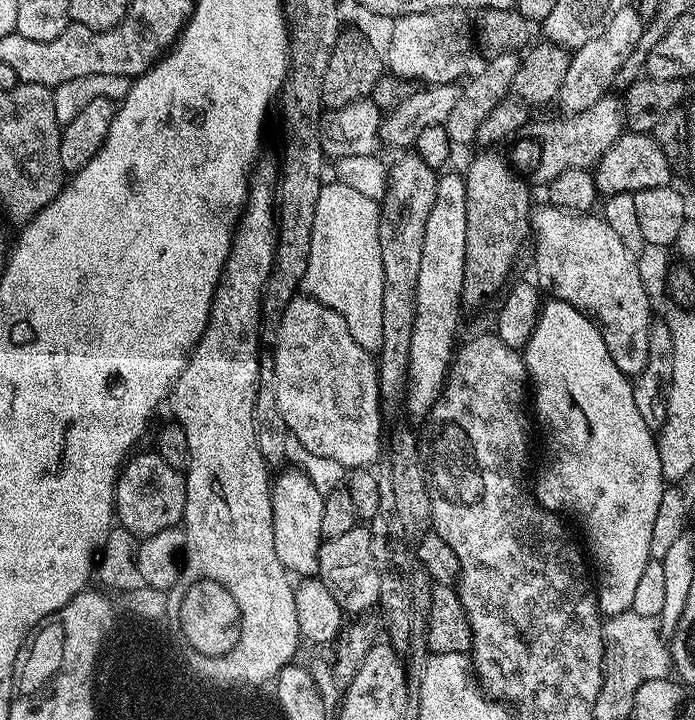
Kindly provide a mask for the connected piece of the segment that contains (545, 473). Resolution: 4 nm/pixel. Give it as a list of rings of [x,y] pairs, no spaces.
[[[555,298],[549,301],[540,308],[536,328],[522,350],[534,396],[536,392],[535,415],[537,412],[548,427],[548,461],[536,480],[534,476],[534,495],[543,508],[557,514],[569,508],[584,523],[592,552],[601,564],[600,580],[598,576],[600,611],[605,617],[617,616],[631,609],[637,583],[648,560],[652,559],[654,518],[666,487],[662,462],[658,462],[653,429],[646,426],[634,404],[633,381],[614,366],[614,358],[610,358],[610,350],[606,350],[606,342],[595,320],[566,302]]]

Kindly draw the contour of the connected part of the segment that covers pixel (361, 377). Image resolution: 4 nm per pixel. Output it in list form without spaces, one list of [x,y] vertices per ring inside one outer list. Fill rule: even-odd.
[[[297,294],[286,306],[283,313],[278,316],[280,325],[276,328],[276,346],[274,346],[274,373],[277,374],[277,398],[278,410],[281,417],[285,419],[285,428],[288,428],[294,437],[295,443],[300,443],[308,451],[307,455],[312,458],[330,459],[340,462],[345,470],[358,468],[367,469],[372,466],[376,459],[382,456],[382,436],[380,440],[380,373],[377,361],[373,353],[368,352],[358,342],[354,342],[354,334],[346,326],[346,322],[333,308],[327,308],[322,302],[318,302],[313,296],[307,294]]]

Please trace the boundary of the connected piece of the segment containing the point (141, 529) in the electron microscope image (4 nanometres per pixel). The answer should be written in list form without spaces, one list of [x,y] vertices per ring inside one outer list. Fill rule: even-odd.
[[[157,452],[137,454],[127,461],[117,480],[114,514],[121,527],[137,538],[143,538],[173,528],[183,519],[185,475],[166,463]]]

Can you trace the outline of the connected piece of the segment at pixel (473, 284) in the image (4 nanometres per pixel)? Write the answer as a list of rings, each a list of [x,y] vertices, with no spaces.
[[[477,151],[477,156],[468,164],[468,172],[463,173],[466,182],[466,266],[462,304],[465,309],[486,303],[504,283],[503,288],[509,283],[508,275],[516,264],[516,255],[524,239],[530,236],[534,211],[532,196],[511,163],[496,152],[499,151]]]

